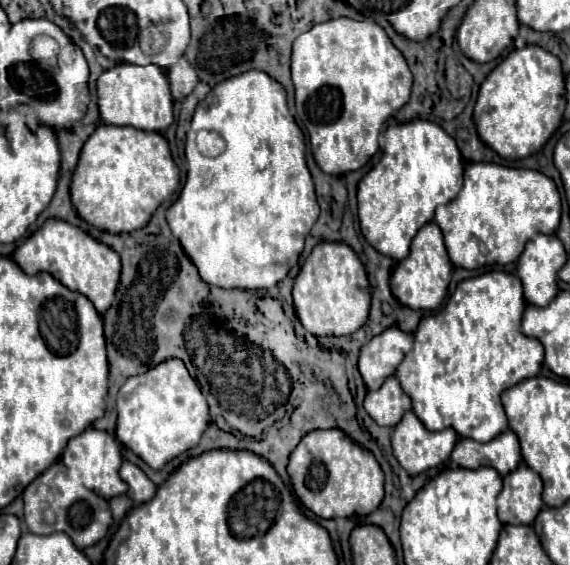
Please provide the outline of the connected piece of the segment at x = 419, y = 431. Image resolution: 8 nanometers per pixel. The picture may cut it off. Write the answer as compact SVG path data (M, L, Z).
M406 412L402 416L402 420L394 426L392 436L390 436L390 444L392 444L392 452L394 458L400 462L400 466L410 474L410 476L418 476L424 470L430 470L434 466L444 464L450 458L450 452L456 444L456 432L452 428L446 428L442 432L430 432L426 430L426 426L416 418L414 412Z

